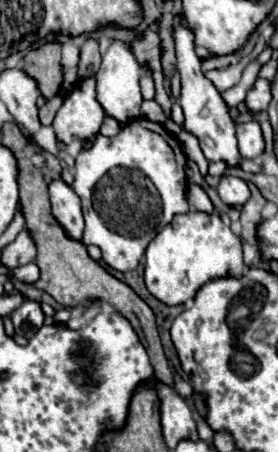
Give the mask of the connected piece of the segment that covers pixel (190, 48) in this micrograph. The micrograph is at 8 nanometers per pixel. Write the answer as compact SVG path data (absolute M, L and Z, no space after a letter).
M175 18L173 24L173 40L175 40L175 54L177 54L177 70L181 74L181 108L185 114L183 128L199 138L201 150L209 162L225 160L229 166L237 166L241 160L237 152L237 138L235 138L235 122L229 116L229 108L215 90L215 86L203 76L201 72L201 60L195 54L195 36L189 30L187 24L181 22L181 18Z

